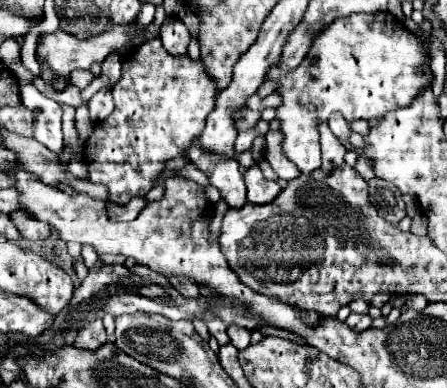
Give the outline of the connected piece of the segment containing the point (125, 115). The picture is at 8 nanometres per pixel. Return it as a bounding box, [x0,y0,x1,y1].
[85,39,215,205]

